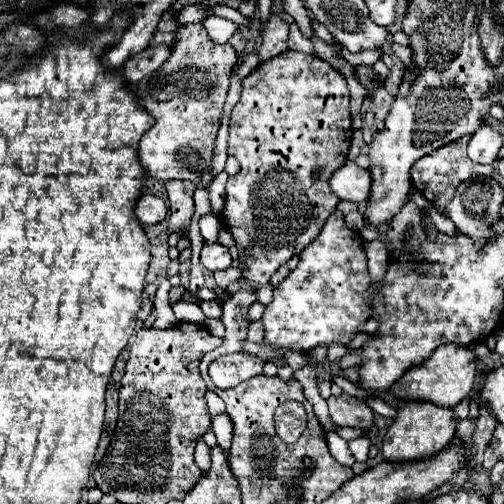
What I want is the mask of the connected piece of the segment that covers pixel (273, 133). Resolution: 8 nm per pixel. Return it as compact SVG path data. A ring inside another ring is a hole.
M288 49L288 51L280 53L278 57L272 57L272 59L268 59L268 61L262 61L248 77L244 77L244 81L242 81L242 95L240 95L240 101L236 103L234 111L232 111L232 117L230 117L230 125L228 125L228 127L230 127L230 135L228 135L228 155L236 157L242 169L240 169L240 173L238 173L236 177L230 177L228 183L226 183L226 205L224 205L224 211L222 211L222 225L224 225L224 227L230 231L230 235L234 237L234 243L236 243L236 247L238 247L238 259L240 259L240 265L238 265L238 267L244 271L242 277L246 279L246 283L242 283L242 285L238 287L238 291L232 293L232 295L228 295L228 299L224 301L224 315L222 315L222 321L224 321L224 325L226 325L224 345L219 346L218 349L214 349L214 351L210 351L210 353L206 353L204 359L200 361L200 373L202 373L202 379L204 379L204 381L210 381L208 365L210 365L214 359L228 355L228 353L244 353L242 343L246 341L246 329L248 329L248 325L250 325L248 309L250 309L250 305L254 305L254 303L258 301L256 291L258 291L264 283L270 283L270 277L274 275L274 271L276 271L278 267L282 267L292 255L300 255L300 253L316 239L316 235L320 233L324 221L326 221L328 215L334 211L336 203L340 201L340 199L336 197L336 193L332 193L332 189L330 189L330 185L328 185L328 177L330 177L336 169L340 169L340 165L346 163L346 155L348 155L348 147L350 147L350 139L352 139L350 91L348 91L346 79L344 79L336 69L332 69L326 61L322 61L320 57L316 57L316 55L306 55L306 53L298 53L298 51L290 51L290 49ZM314 171L320 171L320 175L318 175L316 181L314 181L314 177L312 177Z

